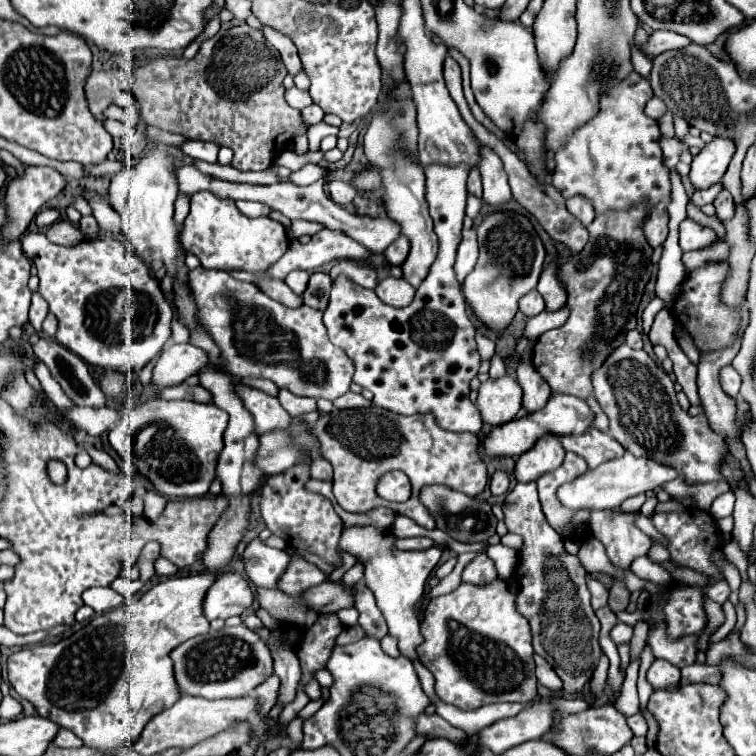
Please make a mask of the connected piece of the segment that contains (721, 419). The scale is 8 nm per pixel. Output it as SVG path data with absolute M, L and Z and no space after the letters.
M734 344L734 348L726 348L726 352L712 352L710 356L702 356L700 364L698 364L698 392L702 396L702 408L704 414L710 422L710 428L720 434L726 442L728 440L740 440L740 430L736 426L736 400L730 398L722 386L720 386L720 370L724 366L728 366L734 356L738 354L738 344Z

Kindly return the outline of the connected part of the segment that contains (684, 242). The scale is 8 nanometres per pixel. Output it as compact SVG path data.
M686 218L680 224L680 248L684 252L706 248L714 240L718 240L718 236L716 236L716 232L712 228L706 228L706 226L690 220L690 218Z

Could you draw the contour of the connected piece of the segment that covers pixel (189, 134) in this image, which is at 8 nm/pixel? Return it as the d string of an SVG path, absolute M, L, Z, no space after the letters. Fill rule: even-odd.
M240 24L204 40L192 60L166 56L138 68L132 92L140 116L150 126L182 134L190 140L230 146L234 150L232 166L242 172L266 170L272 158L296 134L306 130L300 112L284 100L284 76L286 68L278 50L262 32Z

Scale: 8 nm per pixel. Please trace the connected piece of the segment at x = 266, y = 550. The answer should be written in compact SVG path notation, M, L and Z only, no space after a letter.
M259 538L251 541L242 554L244 570L262 588L276 588L280 574L286 570L290 556L284 550L276 550L264 544Z

